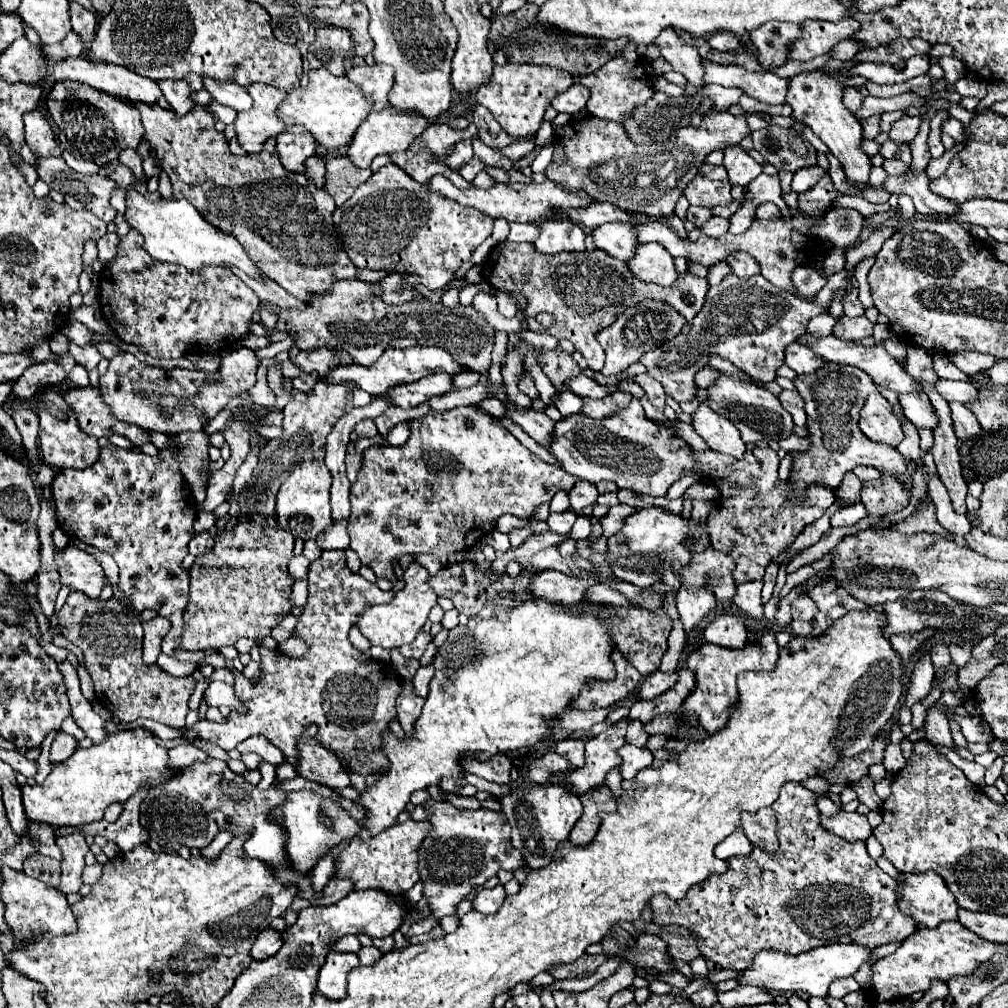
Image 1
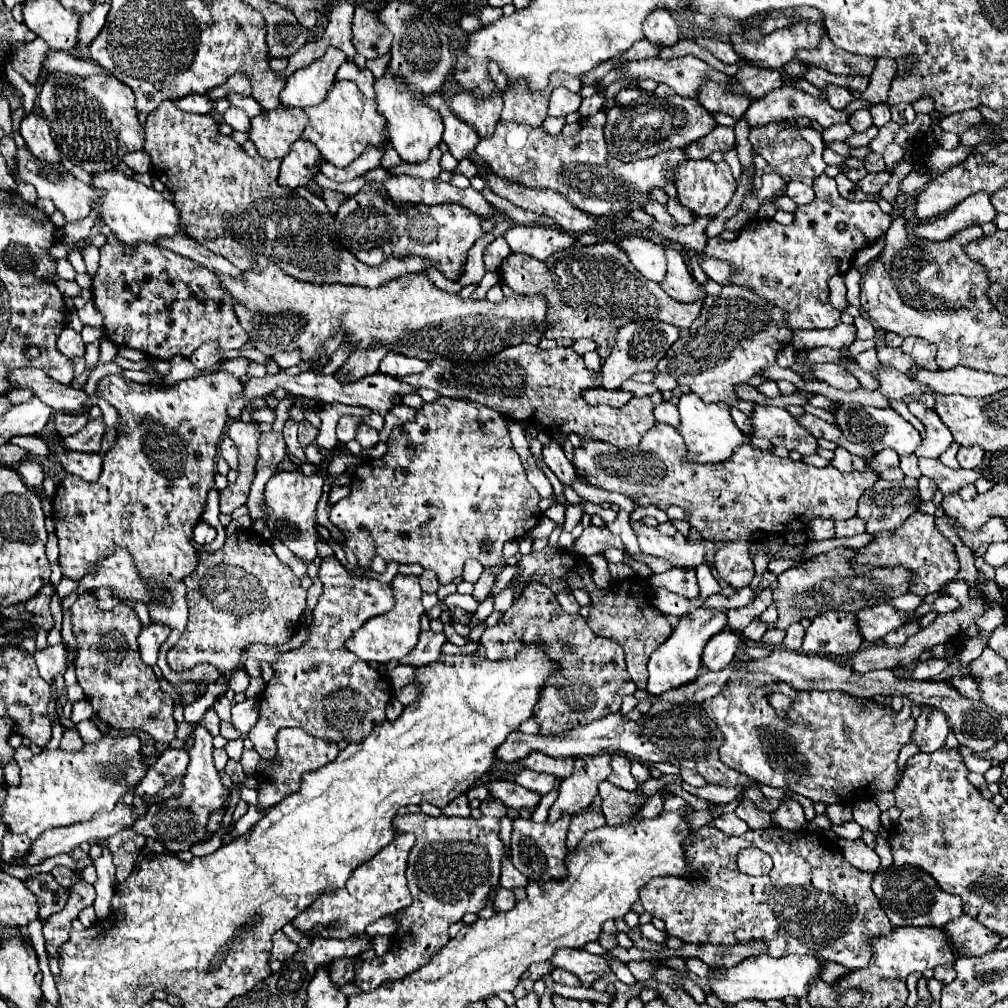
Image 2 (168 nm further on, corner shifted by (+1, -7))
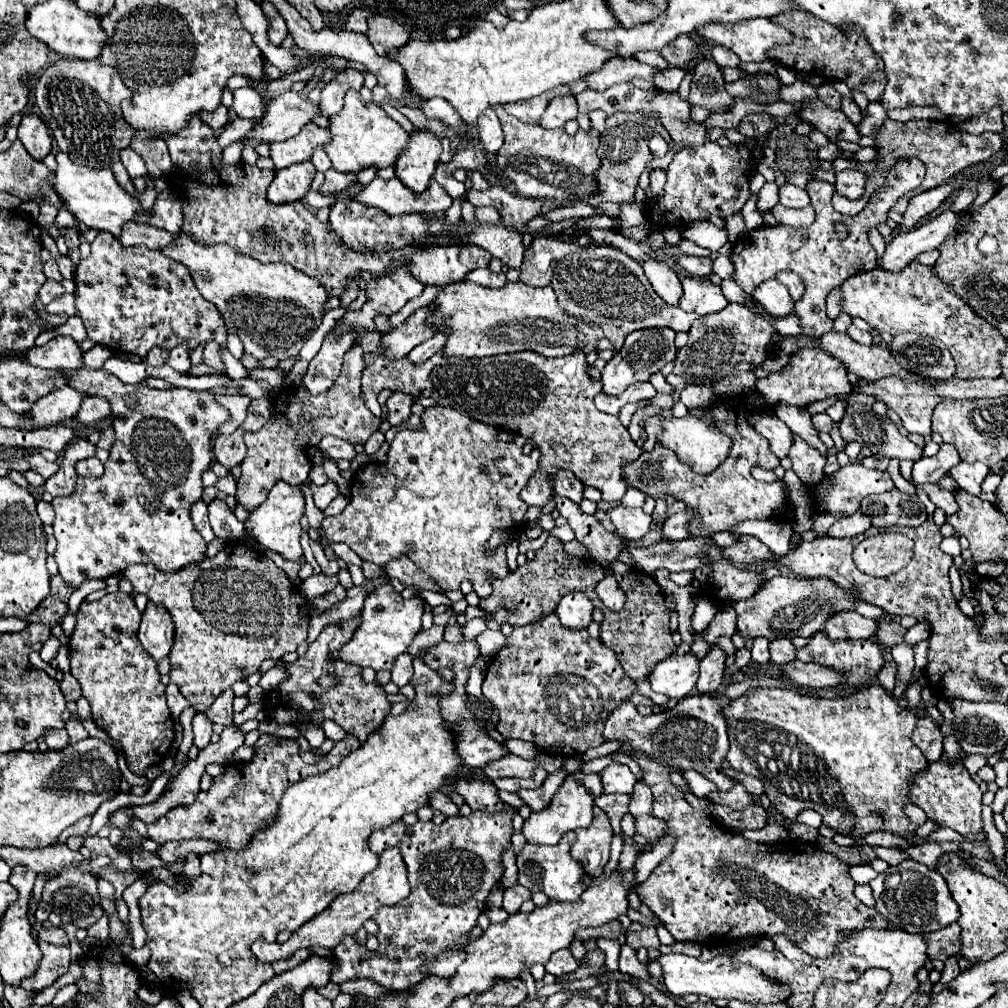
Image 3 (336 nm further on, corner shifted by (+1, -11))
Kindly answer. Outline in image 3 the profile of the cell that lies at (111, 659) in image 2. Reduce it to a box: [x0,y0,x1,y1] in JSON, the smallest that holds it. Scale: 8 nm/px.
[70,594,174,776]

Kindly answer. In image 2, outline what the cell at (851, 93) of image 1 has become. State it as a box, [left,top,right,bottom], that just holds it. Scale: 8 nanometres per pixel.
[826,86,854,110]

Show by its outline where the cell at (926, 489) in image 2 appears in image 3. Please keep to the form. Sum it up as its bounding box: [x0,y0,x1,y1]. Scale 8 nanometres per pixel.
[912,444,960,484]

